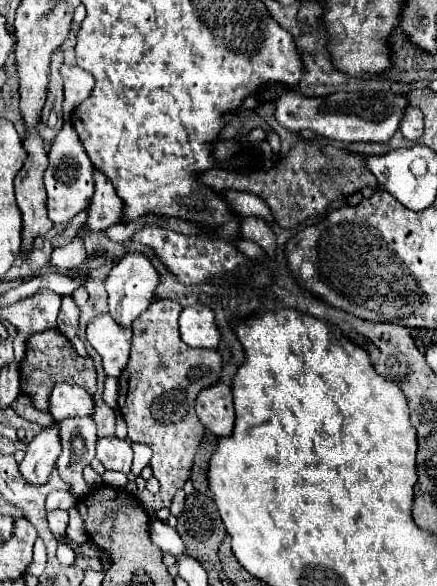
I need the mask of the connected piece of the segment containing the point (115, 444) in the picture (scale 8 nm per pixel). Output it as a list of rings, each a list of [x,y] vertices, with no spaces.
[[[101,437],[97,441],[97,455],[95,455],[105,469],[129,473],[131,461],[133,461],[133,451],[127,441],[121,441],[117,437]]]

